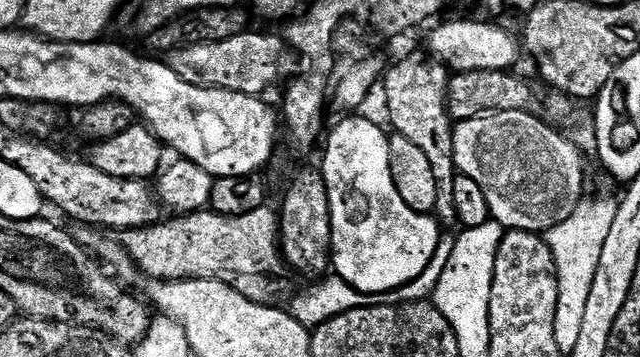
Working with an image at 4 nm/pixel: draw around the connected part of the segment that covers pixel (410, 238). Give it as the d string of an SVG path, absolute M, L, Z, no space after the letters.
M345 116L331 130L324 143L325 159L319 165L327 184L329 215L333 225L331 266L336 277L342 278L345 285L355 287L361 294L385 296L388 290L397 290L415 281L432 264L443 230L436 217L420 214L403 204L403 196L399 196L399 188L395 188L395 180L391 180L390 135L384 129L358 116Z

